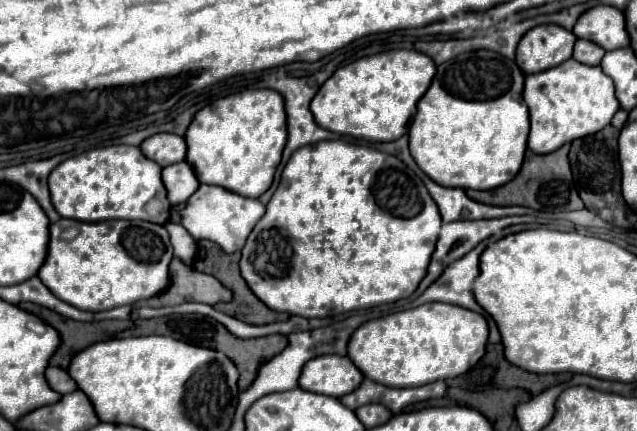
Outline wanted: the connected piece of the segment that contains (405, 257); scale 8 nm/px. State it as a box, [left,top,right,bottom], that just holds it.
[241,140,443,318]

